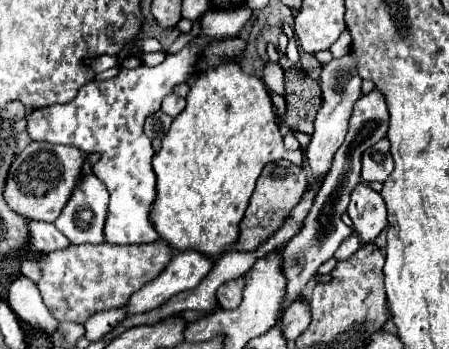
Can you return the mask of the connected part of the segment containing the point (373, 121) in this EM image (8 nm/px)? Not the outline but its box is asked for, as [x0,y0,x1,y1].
[284,90,388,306]

